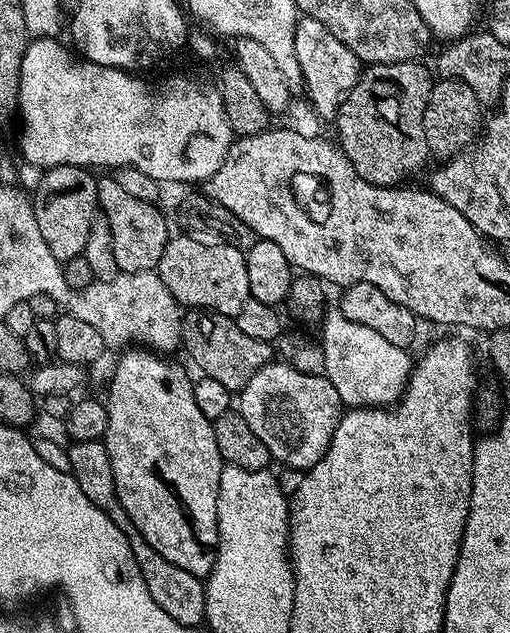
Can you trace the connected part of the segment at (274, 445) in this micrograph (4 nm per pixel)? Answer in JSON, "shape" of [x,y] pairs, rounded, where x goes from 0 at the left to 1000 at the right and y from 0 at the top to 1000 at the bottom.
{"shape":[[[533,569],[486,607],[463,629],[463,646],[486,664],[486,676],[518,695],[531,725],[555,730],[555,738],[602,744],[643,714],[659,670],[675,652],[667,624],[637,591],[580,588],[565,573]]]}

